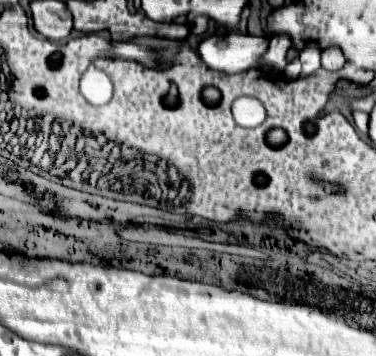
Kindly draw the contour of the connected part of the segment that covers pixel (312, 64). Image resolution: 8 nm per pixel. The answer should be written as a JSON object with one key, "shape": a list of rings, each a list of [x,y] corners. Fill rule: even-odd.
{"shape":[[[307,46],[303,52],[301,52],[301,64],[303,64],[303,74],[313,74],[321,64],[319,64],[319,50],[313,48],[313,46]]]}

